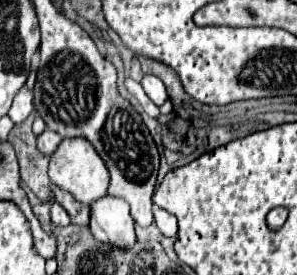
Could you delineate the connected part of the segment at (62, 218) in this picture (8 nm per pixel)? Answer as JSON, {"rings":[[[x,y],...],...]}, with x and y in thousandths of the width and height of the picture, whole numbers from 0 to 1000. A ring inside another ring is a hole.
{"rings":[[[192,731],[172,738],[172,804],[178,804],[178,818],[226,818],[239,804],[232,775]]]}

